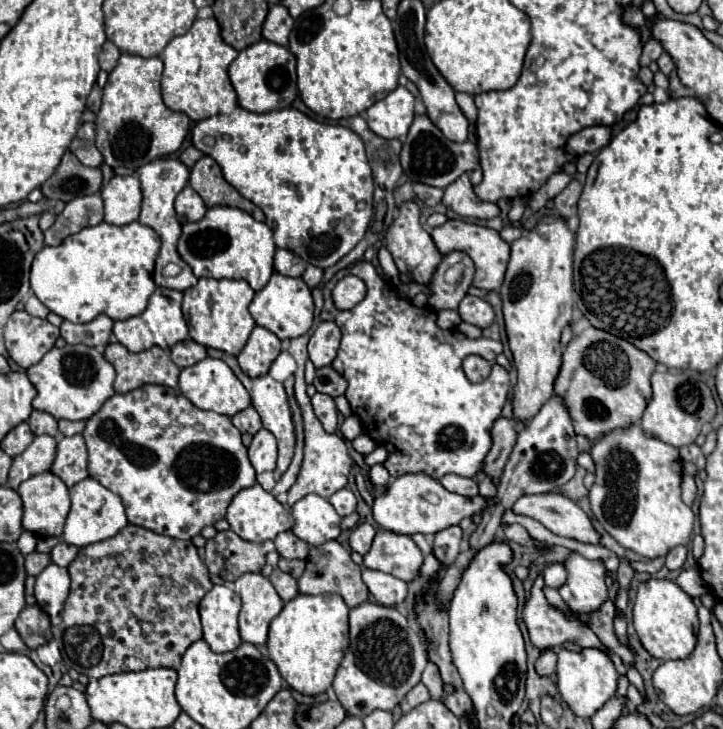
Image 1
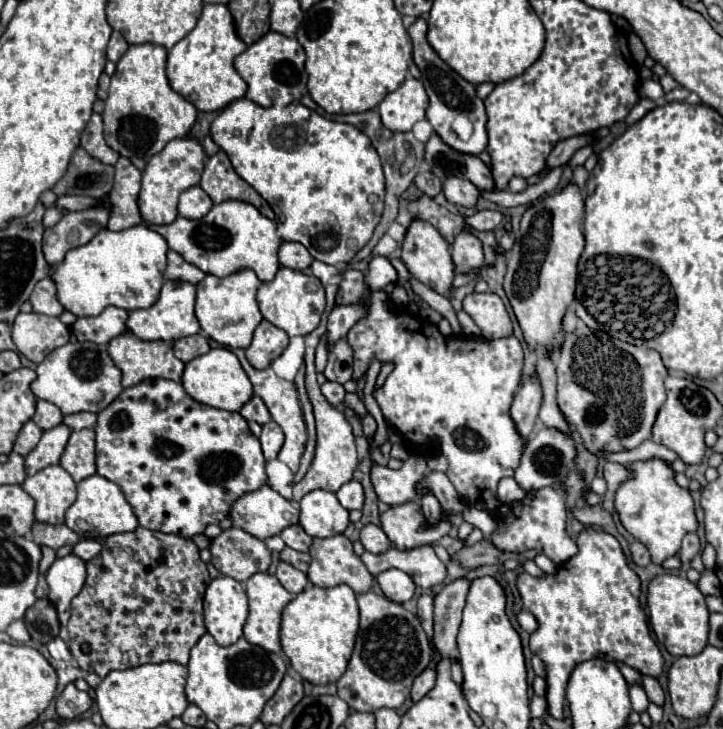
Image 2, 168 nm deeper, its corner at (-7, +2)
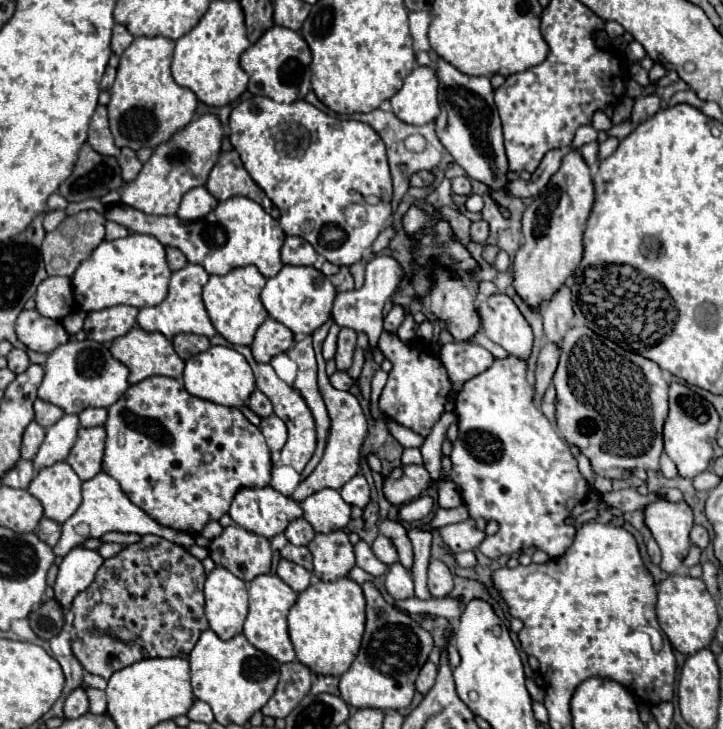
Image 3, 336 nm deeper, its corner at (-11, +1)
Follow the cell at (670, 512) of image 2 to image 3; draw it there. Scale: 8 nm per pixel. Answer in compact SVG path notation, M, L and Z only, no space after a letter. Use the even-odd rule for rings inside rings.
M656 499L644 507L644 523L662 549L660 569L674 573L682 567L682 559L688 555L688 533L694 527L694 515L686 501L672 503L668 499Z

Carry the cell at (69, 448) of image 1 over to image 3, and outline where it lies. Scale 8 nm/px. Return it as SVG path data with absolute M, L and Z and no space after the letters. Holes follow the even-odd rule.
M80 427L78 439L66 459L66 463L76 471L82 481L92 479L102 469L102 453L104 453L104 427Z

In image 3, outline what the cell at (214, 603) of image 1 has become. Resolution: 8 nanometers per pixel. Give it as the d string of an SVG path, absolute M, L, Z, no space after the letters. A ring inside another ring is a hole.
M216 567L208 573L206 585L206 619L210 629L228 641L242 633L242 625L248 615L248 591L246 583L232 575L224 567Z

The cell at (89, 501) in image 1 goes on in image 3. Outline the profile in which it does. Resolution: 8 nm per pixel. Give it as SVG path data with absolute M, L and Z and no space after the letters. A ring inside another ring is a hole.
M98 473L96 477L92 477L92 479L88 479L88 481L82 483L82 505L78 507L78 511L62 527L64 527L62 537L60 537L58 545L53 548L54 555L58 555L58 557L64 557L70 549L74 549L76 545L84 543L86 539L90 537L96 537L98 539L98 537L102 537L108 531L136 533L136 535L154 533L154 535L166 537L168 541L178 543L178 545L182 545L184 548L195 544L195 539L191 535L178 533L178 531L168 529L168 527L160 527L152 517L148 517L140 507L136 507L126 497L126 493L122 491L120 483L116 479L112 479L110 475L106 475L106 473Z

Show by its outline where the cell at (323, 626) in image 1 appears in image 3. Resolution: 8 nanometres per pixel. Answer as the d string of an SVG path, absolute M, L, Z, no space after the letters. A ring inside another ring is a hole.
M342 577L332 583L316 581L298 593L298 601L288 613L288 633L296 659L314 675L344 675L360 649L366 619L364 607L366 601L362 589L350 577Z

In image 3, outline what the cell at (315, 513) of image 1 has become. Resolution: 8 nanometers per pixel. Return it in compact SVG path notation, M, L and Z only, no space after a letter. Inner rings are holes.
M322 489L302 503L304 519L314 527L316 533L332 533L344 529L350 521L350 505L344 503L338 491Z

